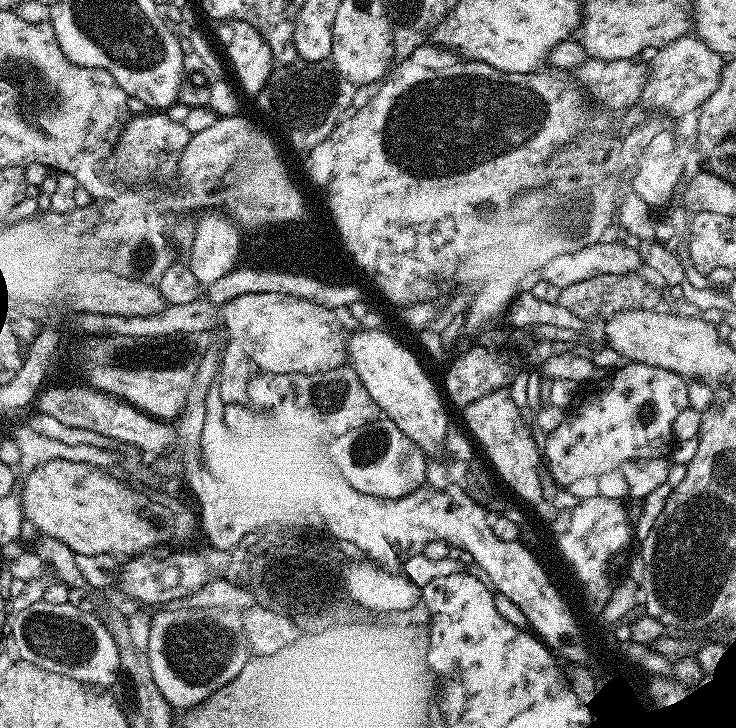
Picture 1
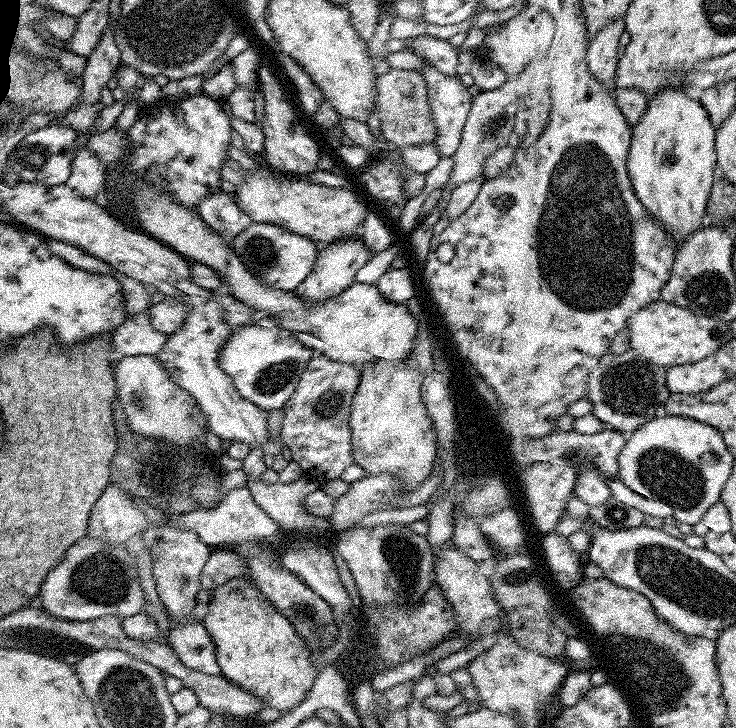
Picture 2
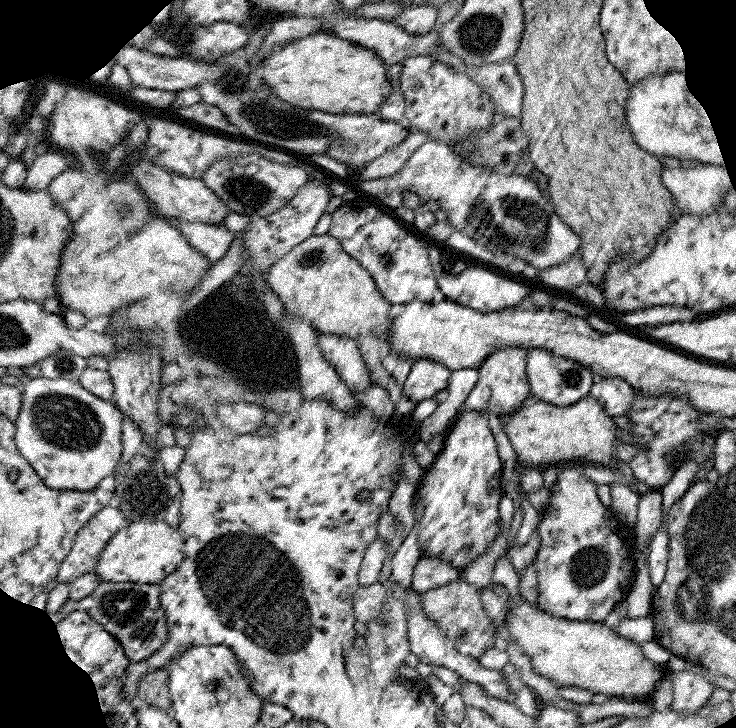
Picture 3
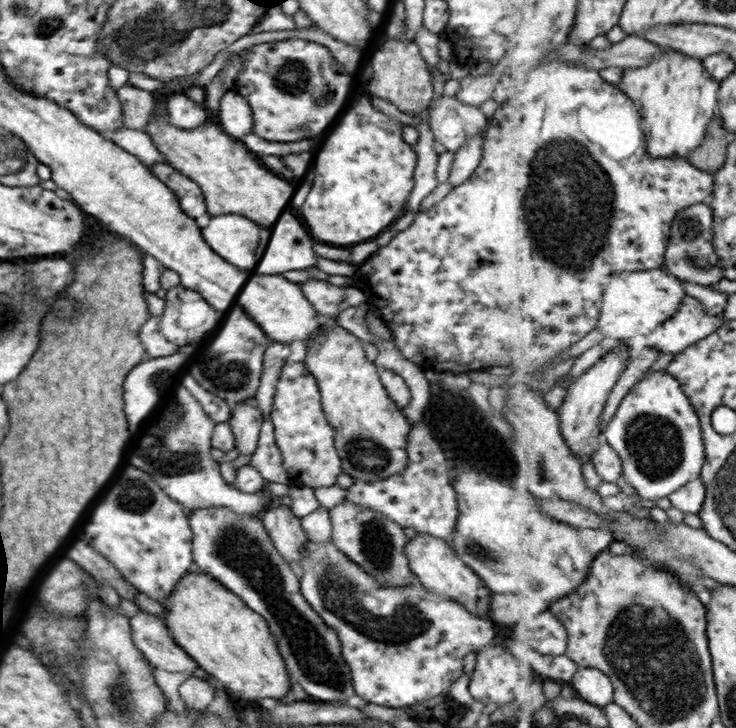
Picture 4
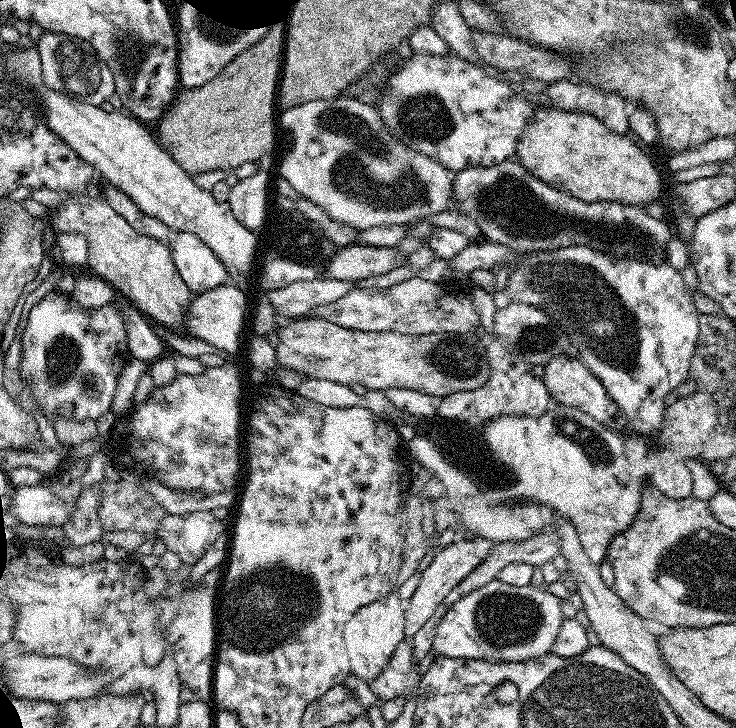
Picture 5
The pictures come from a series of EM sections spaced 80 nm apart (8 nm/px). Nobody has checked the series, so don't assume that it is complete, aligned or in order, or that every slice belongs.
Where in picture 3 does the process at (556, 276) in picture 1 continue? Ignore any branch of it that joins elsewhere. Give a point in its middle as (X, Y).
(428, 641)

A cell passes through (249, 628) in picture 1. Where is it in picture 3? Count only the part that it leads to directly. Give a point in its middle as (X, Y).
(505, 86)

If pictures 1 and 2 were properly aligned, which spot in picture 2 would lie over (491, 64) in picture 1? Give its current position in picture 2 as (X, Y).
(639, 202)

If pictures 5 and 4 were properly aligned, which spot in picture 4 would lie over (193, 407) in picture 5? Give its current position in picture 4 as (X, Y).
(339, 163)

